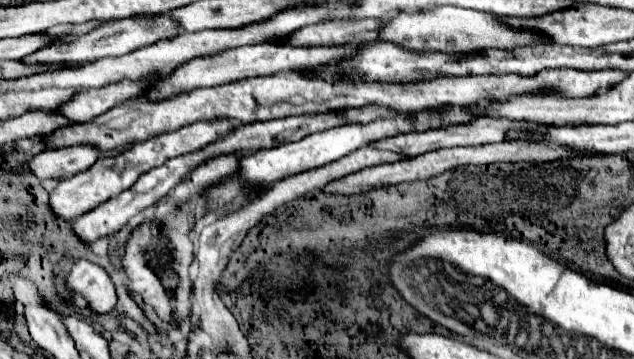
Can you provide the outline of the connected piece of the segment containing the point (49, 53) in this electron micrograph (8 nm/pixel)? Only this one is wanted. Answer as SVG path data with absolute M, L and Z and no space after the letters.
M157 16L151 22L149 20L123 18L123 20L113 20L111 24L103 24L95 32L77 36L71 42L59 42L59 44L53 42L53 44L47 44L47 48L39 48L39 52L33 52L31 56L25 56L19 62L31 64L31 66L35 66L35 64L61 64L61 62L79 62L79 64L85 64L85 62L91 62L91 60L99 60L103 56L123 56L127 52L133 52L135 48L153 44L155 40L169 38L169 36L175 36L175 34L177 34L177 26L167 16Z

